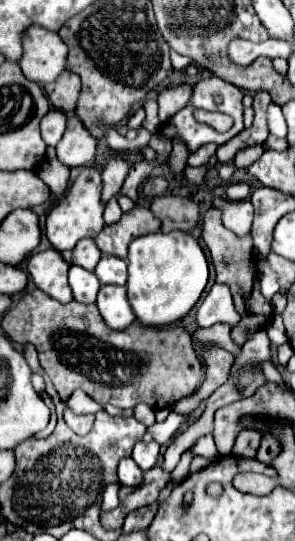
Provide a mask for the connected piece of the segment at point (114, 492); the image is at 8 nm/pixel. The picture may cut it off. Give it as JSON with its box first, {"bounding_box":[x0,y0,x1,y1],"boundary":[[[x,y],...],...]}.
{"bounding_box":[102,485,120,513],"boundary":[[[110,485],[110,487],[104,491],[102,513],[108,513],[108,511],[112,511],[112,509],[118,507],[118,489],[120,489],[120,485]]]}

